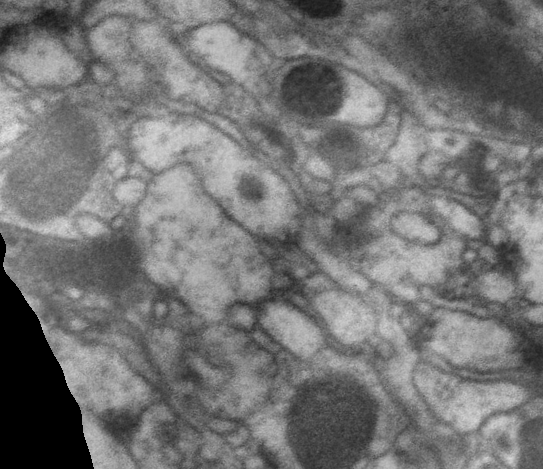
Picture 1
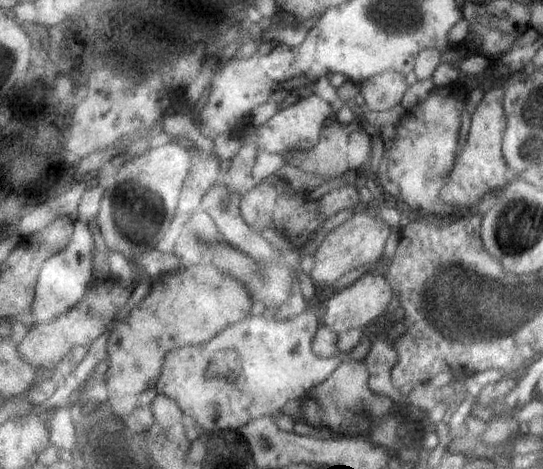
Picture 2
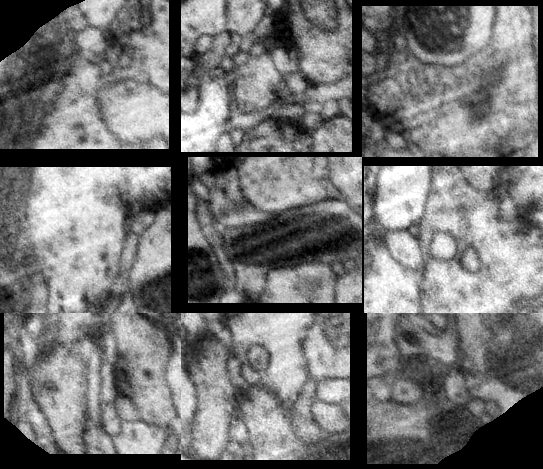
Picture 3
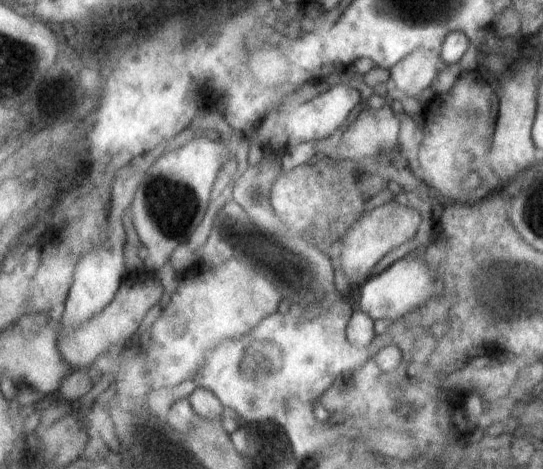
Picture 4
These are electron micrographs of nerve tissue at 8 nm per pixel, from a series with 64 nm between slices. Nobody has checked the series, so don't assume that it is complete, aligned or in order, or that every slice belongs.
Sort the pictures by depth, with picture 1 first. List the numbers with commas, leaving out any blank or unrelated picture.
1, 2, 4, 3

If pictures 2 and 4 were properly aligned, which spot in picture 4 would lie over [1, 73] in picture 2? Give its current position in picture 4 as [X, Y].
[29, 70]

